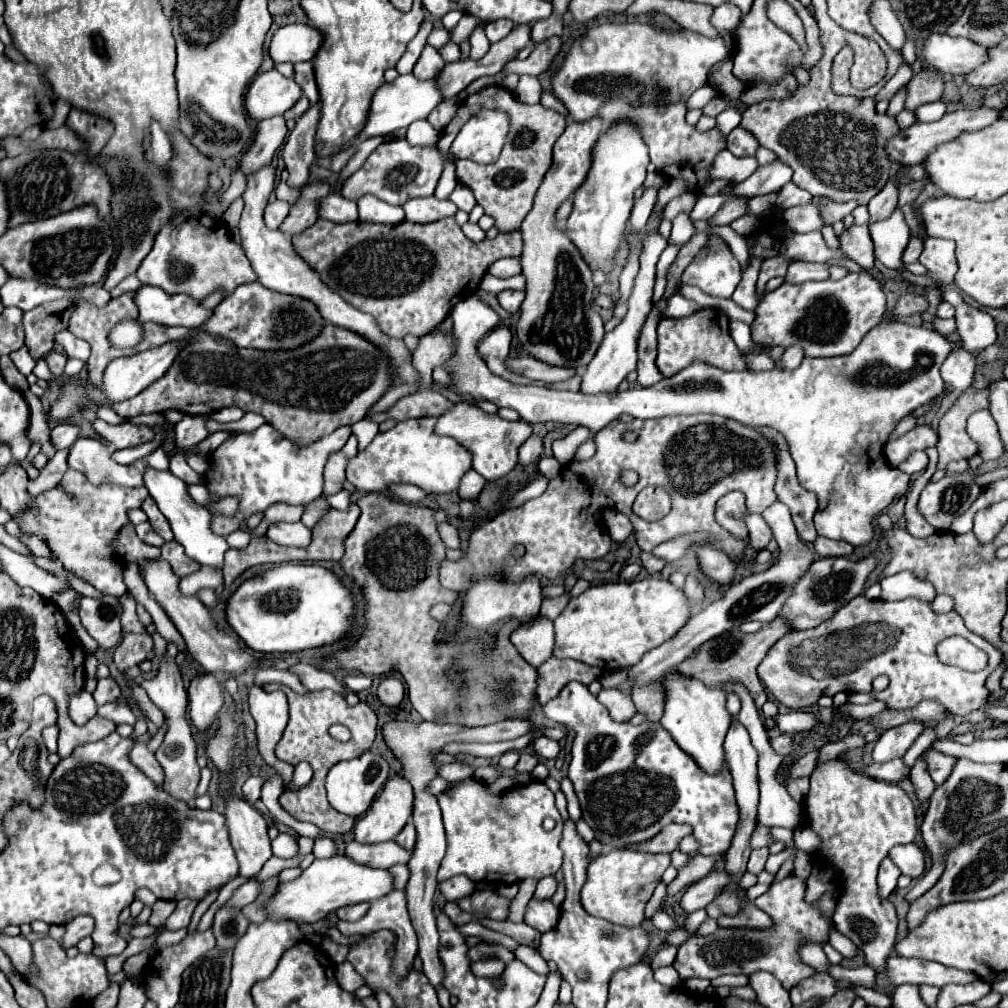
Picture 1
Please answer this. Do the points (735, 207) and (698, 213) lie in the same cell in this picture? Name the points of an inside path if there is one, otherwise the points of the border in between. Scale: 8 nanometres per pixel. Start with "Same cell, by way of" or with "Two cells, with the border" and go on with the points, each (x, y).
Two cells, with the border (709, 221), (721, 209), (721, 206), (726, 202), (727, 196)

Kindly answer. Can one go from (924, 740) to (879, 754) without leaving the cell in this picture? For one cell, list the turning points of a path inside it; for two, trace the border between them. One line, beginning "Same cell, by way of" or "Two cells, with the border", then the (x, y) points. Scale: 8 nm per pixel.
Two cells, with the border (903, 757), (908, 752), (910, 747), (914, 744), (914, 741), (920, 736), (920, 734), (922, 734), (922, 731), (926, 728), (926, 726)

